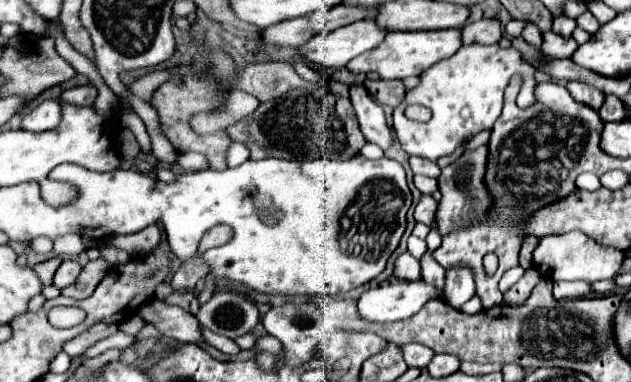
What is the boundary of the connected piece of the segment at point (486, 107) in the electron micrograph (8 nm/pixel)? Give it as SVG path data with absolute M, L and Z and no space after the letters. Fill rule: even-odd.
M498 44L462 46L454 56L444 58L424 70L418 76L418 86L406 90L404 100L394 108L392 128L402 149L410 156L422 156L436 162L442 156L450 156L462 142L470 140L482 130L492 130L504 104L504 88L508 80L520 74L523 86L536 86L536 66L524 60L522 52L514 46L500 48ZM422 104L432 110L432 118L426 124L412 122L404 116L406 106Z

